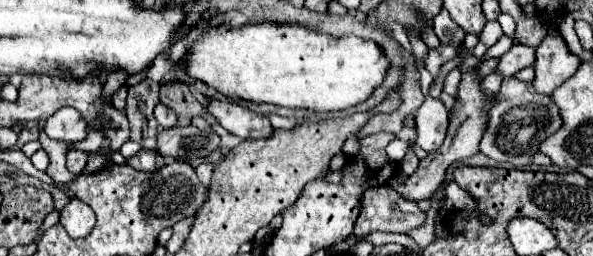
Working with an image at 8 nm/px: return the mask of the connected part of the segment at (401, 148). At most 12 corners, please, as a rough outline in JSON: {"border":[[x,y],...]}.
{"border":[[395,138],[386,146],[394,162],[401,162],[408,144]]}

